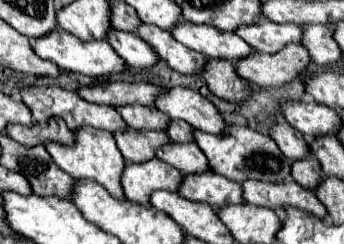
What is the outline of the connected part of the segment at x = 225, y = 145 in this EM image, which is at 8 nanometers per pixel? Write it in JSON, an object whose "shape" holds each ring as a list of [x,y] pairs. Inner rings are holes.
{"shape":[[[228,126],[228,134],[224,138],[196,130],[194,140],[200,146],[200,150],[206,154],[212,172],[222,174],[234,182],[244,182],[246,178],[264,180],[264,182],[290,180],[290,160],[284,158],[284,154],[278,150],[276,142],[270,136],[254,132],[246,126]]]}

